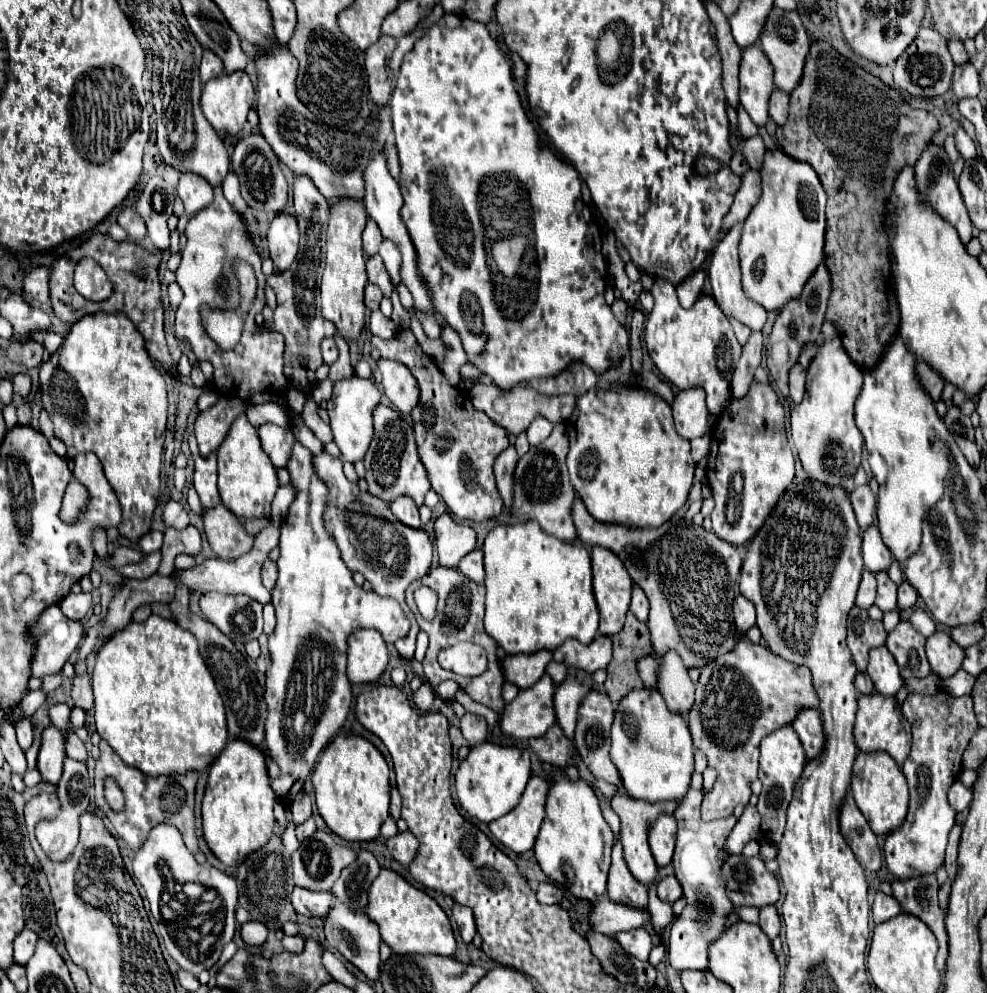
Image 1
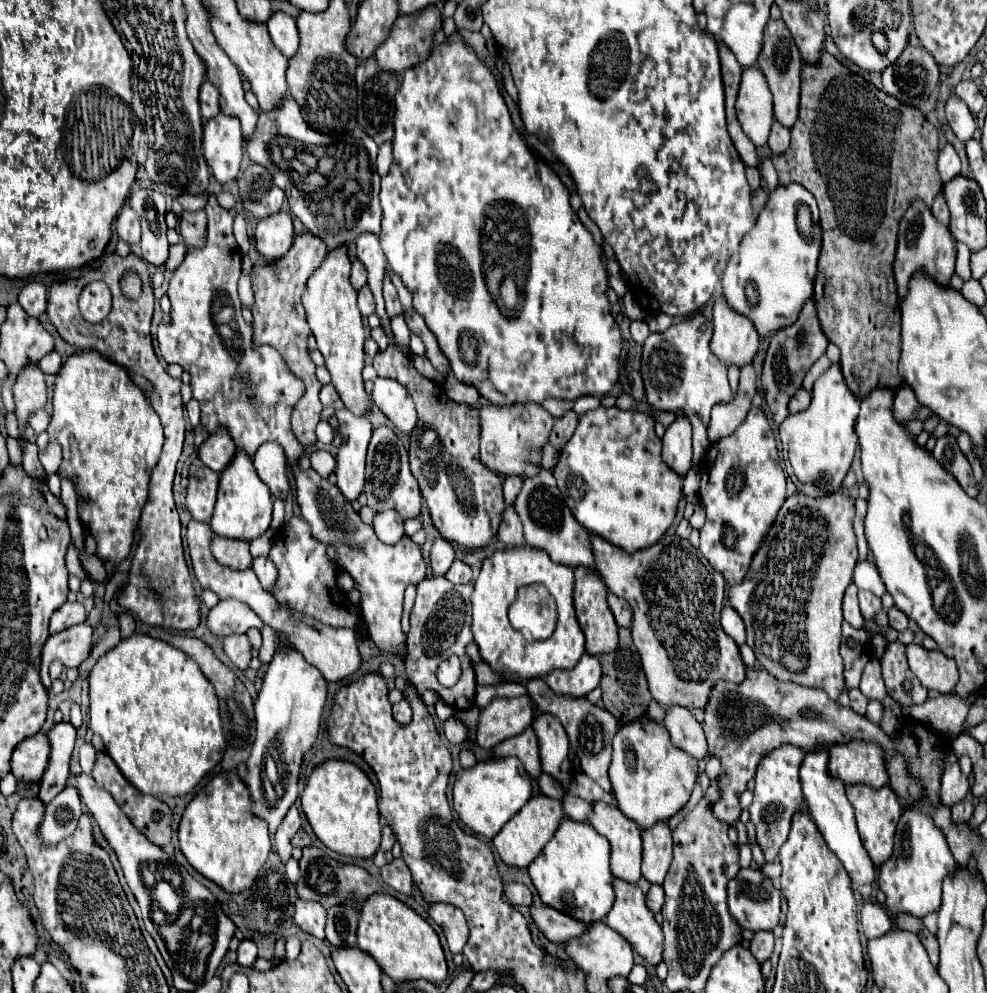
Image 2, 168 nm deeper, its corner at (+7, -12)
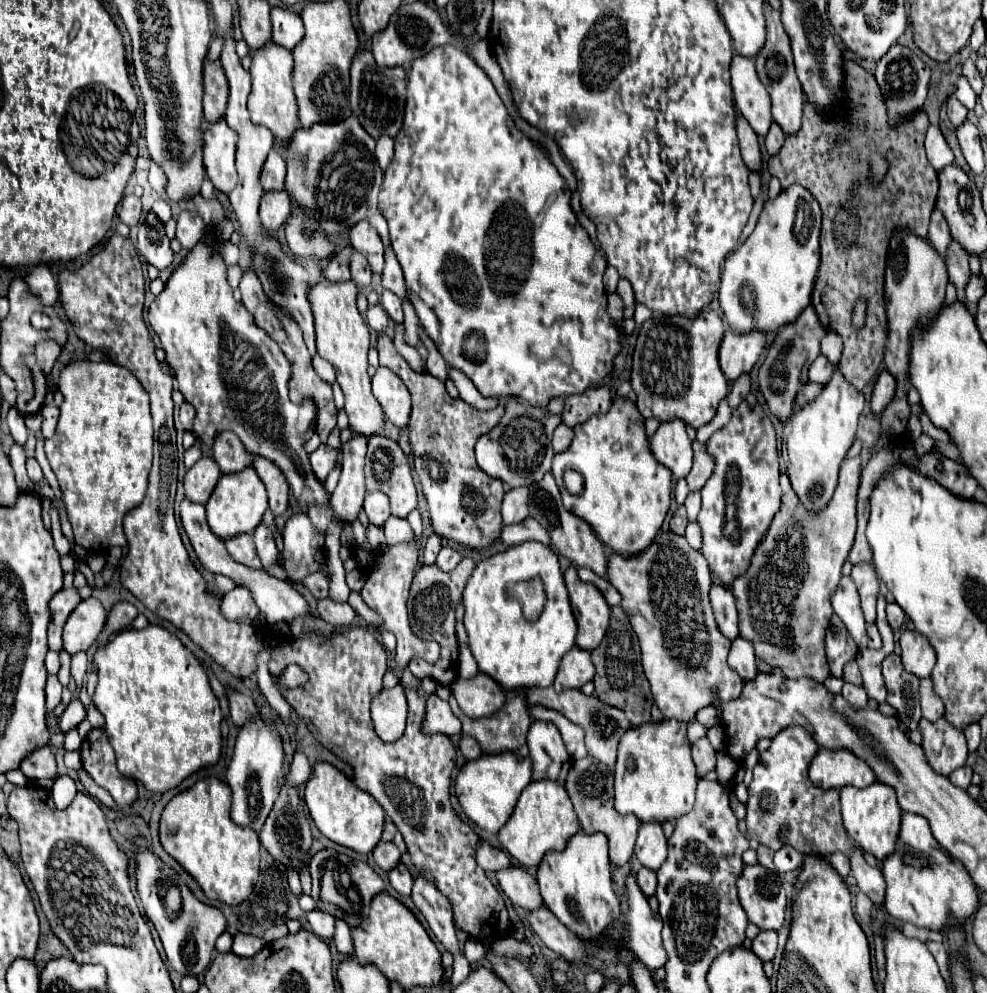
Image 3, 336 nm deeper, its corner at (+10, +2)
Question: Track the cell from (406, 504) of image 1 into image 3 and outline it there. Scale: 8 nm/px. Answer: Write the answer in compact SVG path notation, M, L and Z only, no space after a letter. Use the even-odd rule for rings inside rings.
M371 492L365 496L365 504L363 504L369 522L373 522L375 526L383 526L385 520L391 516L389 514L389 498L385 498L385 494L381 492Z

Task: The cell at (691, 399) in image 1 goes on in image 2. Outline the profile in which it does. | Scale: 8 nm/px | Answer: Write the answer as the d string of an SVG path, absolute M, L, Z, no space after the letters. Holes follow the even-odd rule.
M676 418L662 436L662 460L680 478L692 468L692 426L686 418Z

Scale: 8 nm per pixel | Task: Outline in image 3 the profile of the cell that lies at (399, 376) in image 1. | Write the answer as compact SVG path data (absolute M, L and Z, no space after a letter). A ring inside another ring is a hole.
M379 366L373 380L373 394L379 400L385 416L397 428L405 428L411 414L411 394L405 388L405 382L397 378L389 368Z

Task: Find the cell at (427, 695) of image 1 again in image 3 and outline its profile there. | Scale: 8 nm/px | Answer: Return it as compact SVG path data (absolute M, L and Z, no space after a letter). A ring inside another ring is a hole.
M401 686L383 688L371 704L373 724L381 740L393 742L401 738L407 720L407 700Z

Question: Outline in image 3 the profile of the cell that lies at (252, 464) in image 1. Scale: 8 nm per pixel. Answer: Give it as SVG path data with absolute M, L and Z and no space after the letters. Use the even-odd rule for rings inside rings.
M247 466L237 474L223 474L219 478L207 502L207 522L219 538L229 538L241 532L253 532L255 526L261 522L261 516L265 514L265 510L267 510L265 486L261 486L261 478L257 478L257 472L253 470L253 466Z

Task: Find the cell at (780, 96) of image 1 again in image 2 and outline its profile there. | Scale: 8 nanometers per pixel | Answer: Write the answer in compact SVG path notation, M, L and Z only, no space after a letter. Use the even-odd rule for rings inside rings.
M774 120L772 132L770 132L770 138L768 138L768 146L770 146L772 154L782 154L782 152L786 152L788 146L790 146L790 130L784 128L780 122Z

